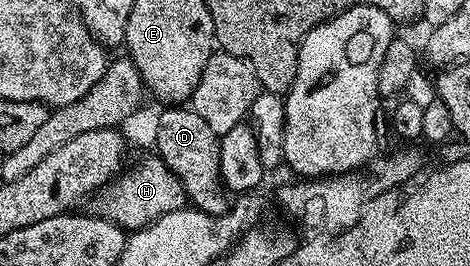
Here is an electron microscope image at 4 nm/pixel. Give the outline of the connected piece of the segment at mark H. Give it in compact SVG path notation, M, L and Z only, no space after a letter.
M157 155L146 157L127 168L93 198L93 212L97 216L116 223L124 230L137 231L177 209L187 208L186 192L180 179Z

